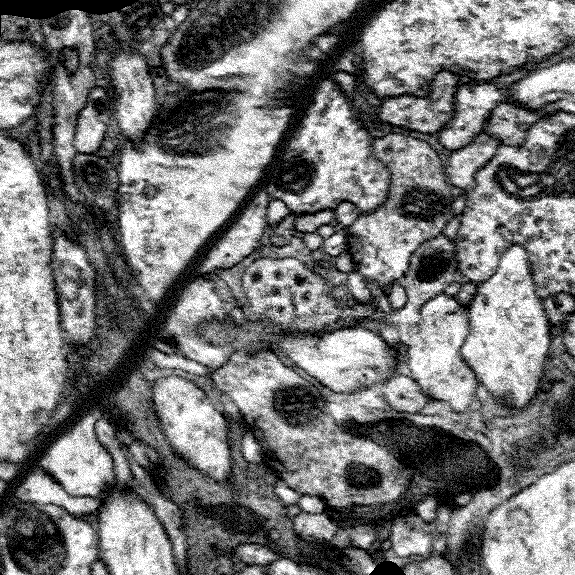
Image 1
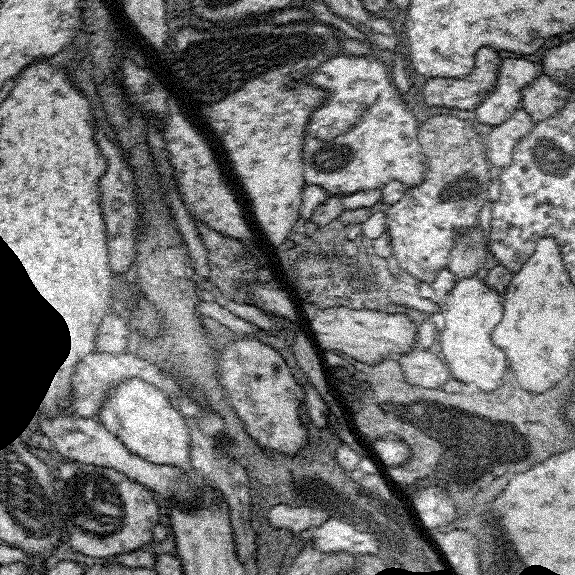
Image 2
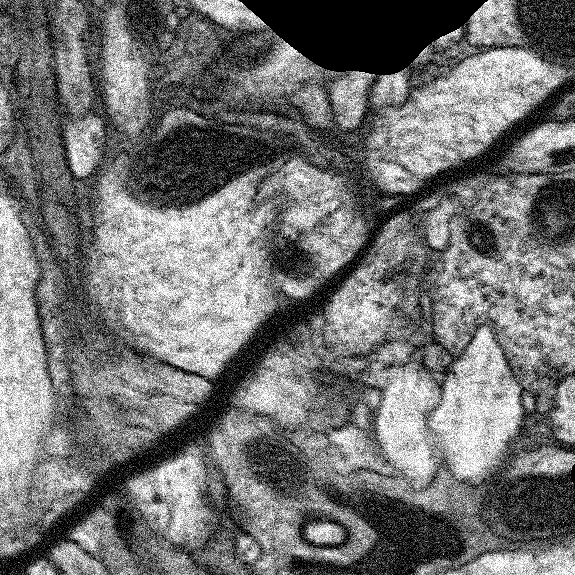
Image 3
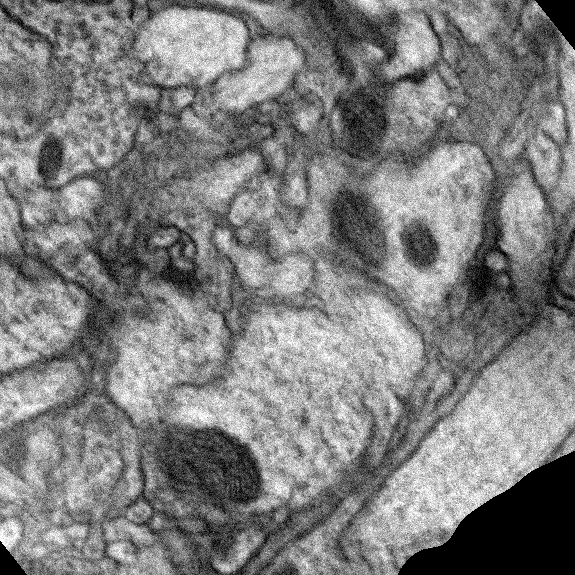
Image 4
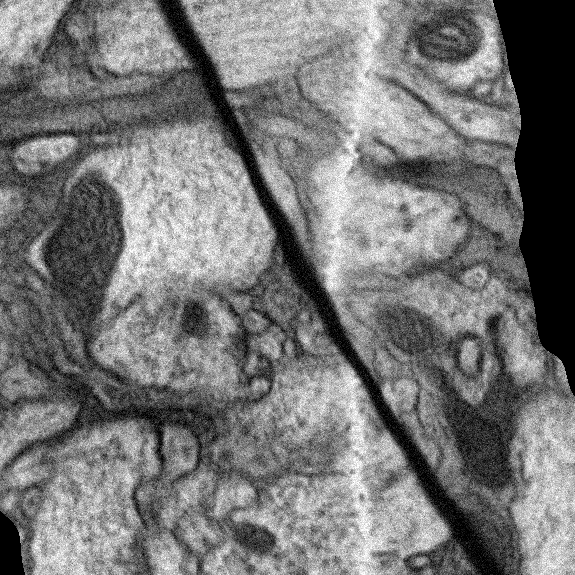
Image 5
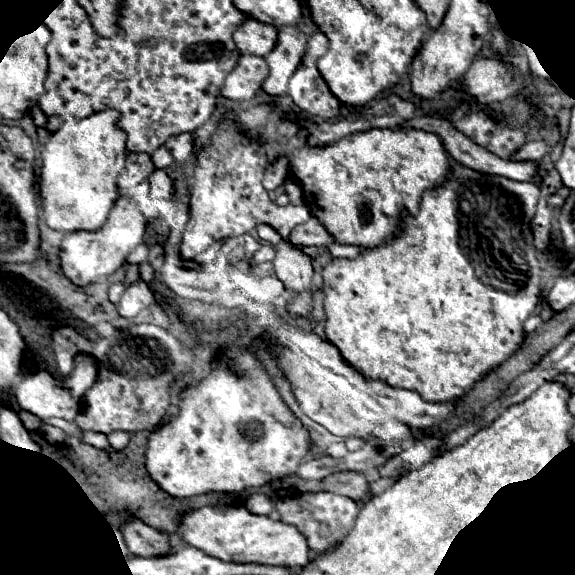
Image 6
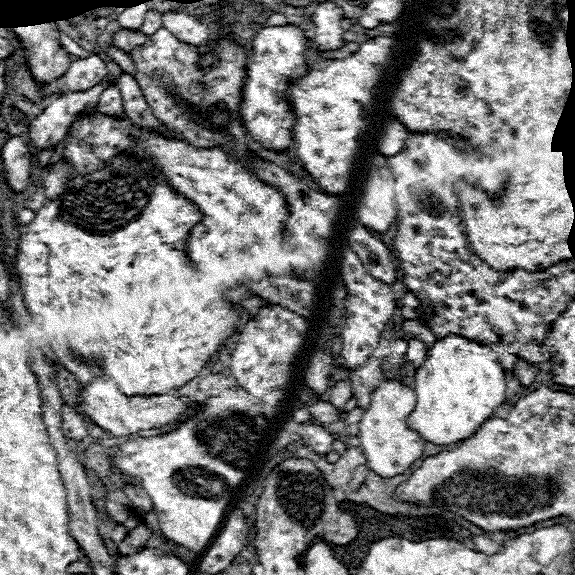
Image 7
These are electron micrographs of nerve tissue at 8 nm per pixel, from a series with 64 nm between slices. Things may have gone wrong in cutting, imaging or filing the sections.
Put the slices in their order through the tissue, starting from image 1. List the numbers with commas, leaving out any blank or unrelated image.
1, 2, 3, 5, 6, 4, 7

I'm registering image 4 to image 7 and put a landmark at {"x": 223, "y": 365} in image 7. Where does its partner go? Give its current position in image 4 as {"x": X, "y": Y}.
{"x": 309, "y": 297}

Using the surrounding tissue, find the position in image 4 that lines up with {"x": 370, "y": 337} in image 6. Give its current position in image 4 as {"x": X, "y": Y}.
{"x": 315, "y": 352}

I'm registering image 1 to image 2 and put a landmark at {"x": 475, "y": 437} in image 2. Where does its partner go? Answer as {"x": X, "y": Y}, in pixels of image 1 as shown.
{"x": 444, "y": 463}

